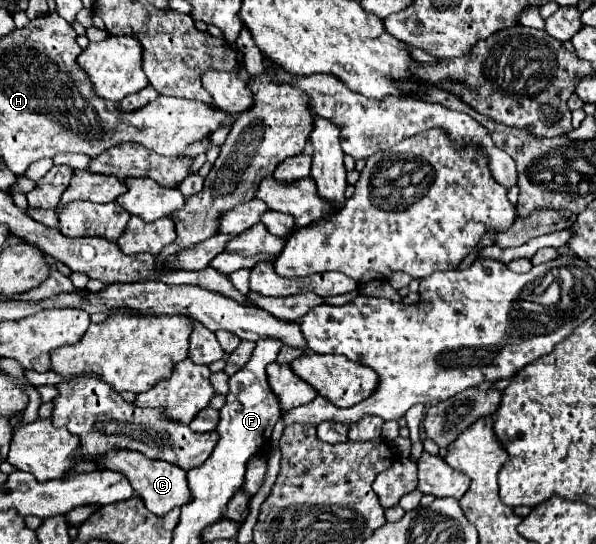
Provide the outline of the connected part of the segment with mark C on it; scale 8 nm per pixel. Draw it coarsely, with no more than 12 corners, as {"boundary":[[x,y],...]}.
{"boundary":[[132,451],[104,465],[126,475],[158,517],[192,501],[186,471]]}

